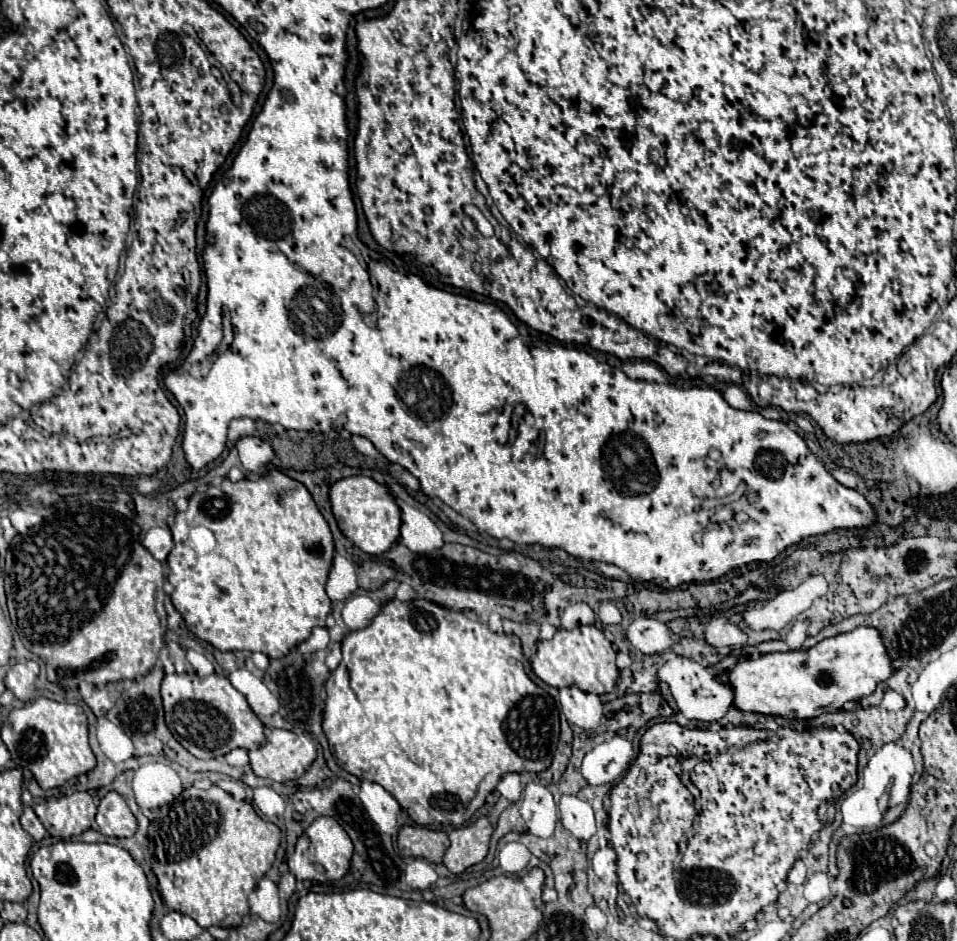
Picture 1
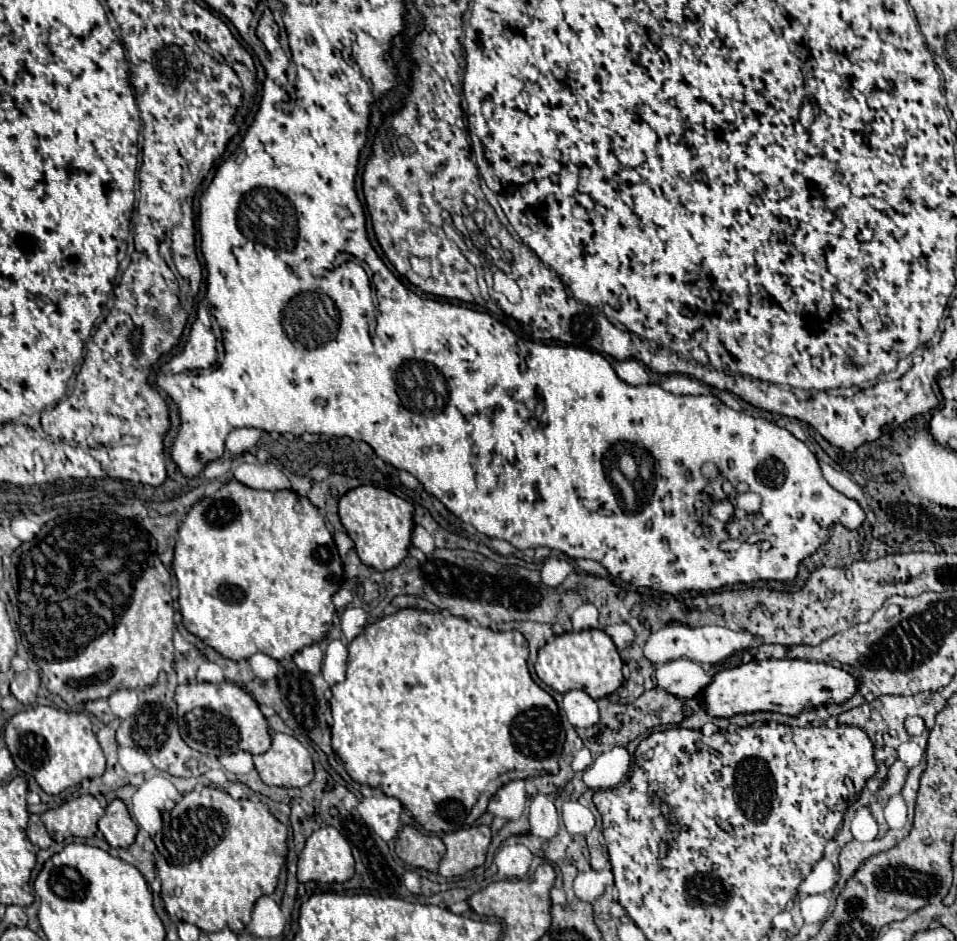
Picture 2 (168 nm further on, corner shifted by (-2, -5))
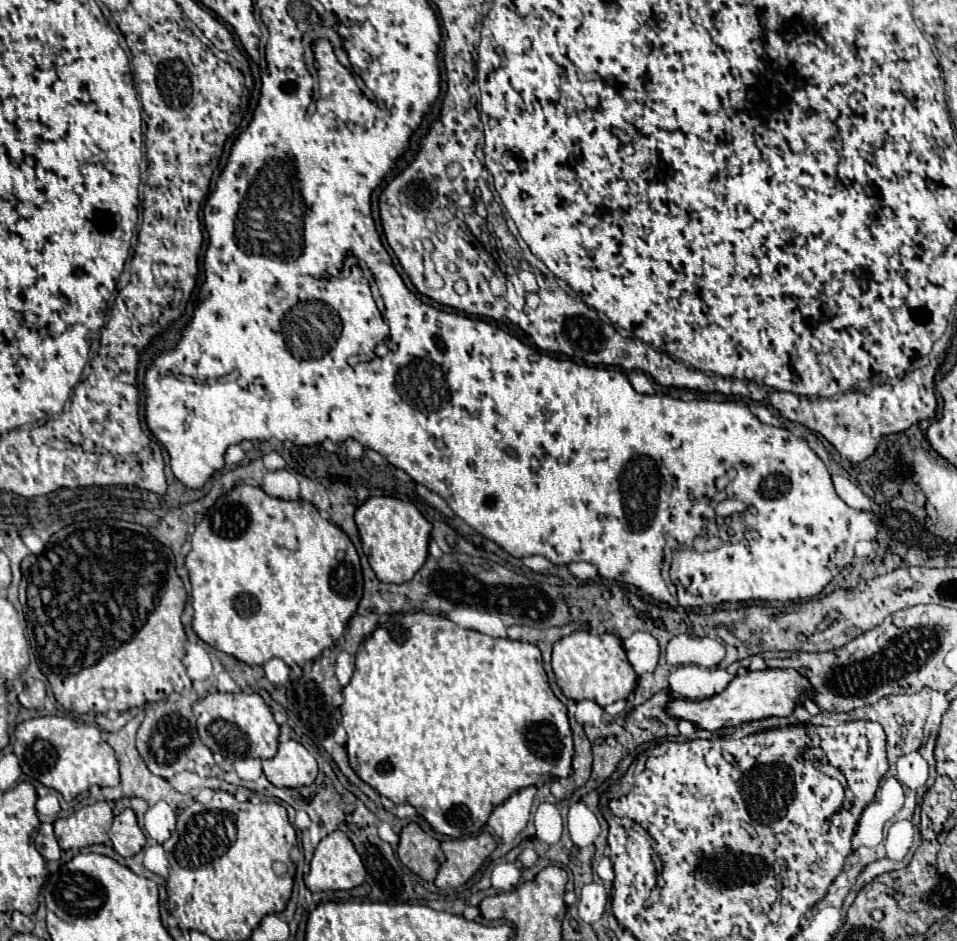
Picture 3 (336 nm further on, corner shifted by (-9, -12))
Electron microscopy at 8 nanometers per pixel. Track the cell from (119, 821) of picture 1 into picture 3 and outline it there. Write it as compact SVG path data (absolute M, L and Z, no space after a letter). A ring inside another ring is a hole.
M124 810L118 816L114 816L108 836L114 844L114 850L124 858L138 854L146 846L146 838L144 838L144 834L136 822L136 814L132 810Z

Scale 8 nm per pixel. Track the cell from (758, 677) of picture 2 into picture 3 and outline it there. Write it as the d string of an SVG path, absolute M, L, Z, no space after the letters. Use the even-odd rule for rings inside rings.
M760 670L760 672L738 674L724 692L712 698L672 700L664 706L664 712L676 720L688 720L704 730L718 730L770 716L790 716L796 704L800 704L800 696L810 696L810 690L808 682L804 682L804 676L800 676L796 670Z

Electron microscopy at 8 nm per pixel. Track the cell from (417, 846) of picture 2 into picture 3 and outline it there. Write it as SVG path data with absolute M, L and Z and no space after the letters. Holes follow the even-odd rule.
M410 822L400 832L398 858L404 866L408 866L414 874L418 874L426 882L434 882L440 862L444 862L444 854L440 850L440 842L428 836L416 822Z

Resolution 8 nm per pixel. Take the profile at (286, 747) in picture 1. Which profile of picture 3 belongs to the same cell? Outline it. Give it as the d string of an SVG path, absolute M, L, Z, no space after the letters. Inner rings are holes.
M282 742L274 758L262 760L264 776L278 788L310 786L316 780L318 766L314 756L298 742Z

